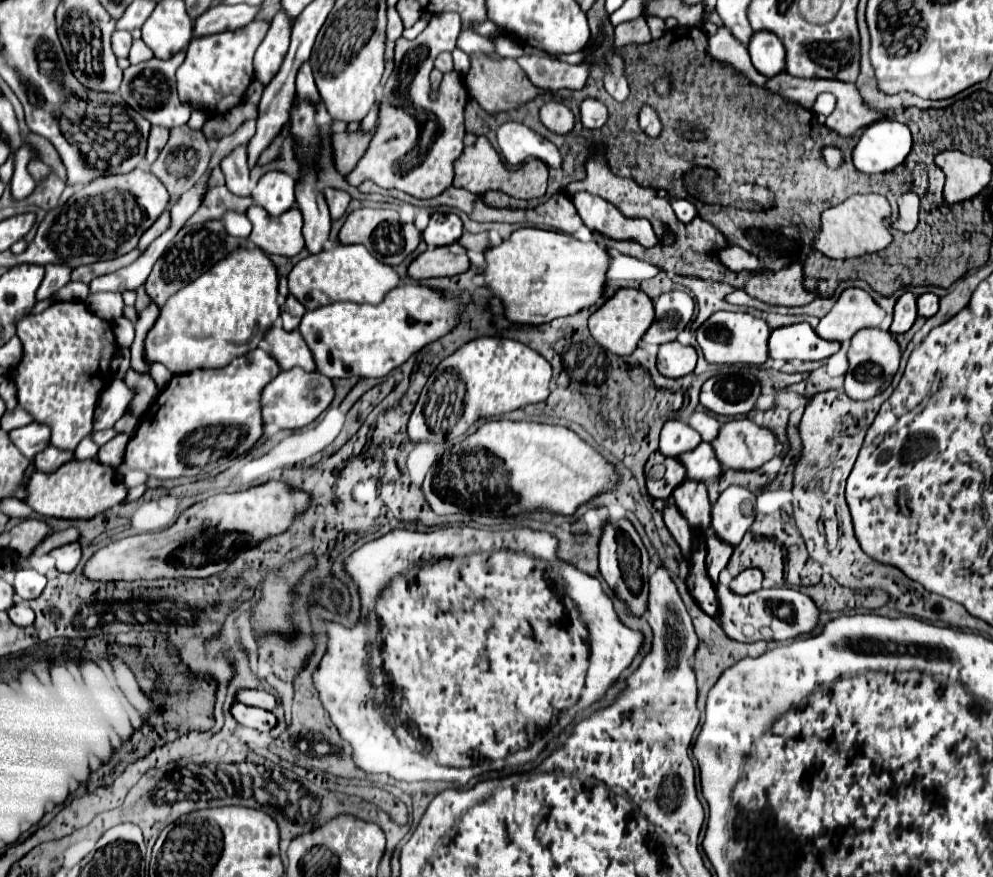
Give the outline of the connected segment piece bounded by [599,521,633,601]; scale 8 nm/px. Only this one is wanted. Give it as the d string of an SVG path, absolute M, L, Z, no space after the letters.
M607 521L603 525L601 531L601 539L599 539L599 571L603 575L603 579L609 583L609 587L627 601L629 595L633 595L629 591L629 587L625 585L623 577L621 577L621 569L619 569L619 559L617 559L617 533L615 533L615 525L611 521Z

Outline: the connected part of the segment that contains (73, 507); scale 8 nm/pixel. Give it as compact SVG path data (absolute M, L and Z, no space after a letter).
M73 459L51 473L33 471L27 483L27 495L23 503L43 517L91 519L103 513L105 509L111 509L113 505L121 503L125 495L127 495L127 489L123 483L113 485L113 467L101 465L97 459L85 459L85 461Z

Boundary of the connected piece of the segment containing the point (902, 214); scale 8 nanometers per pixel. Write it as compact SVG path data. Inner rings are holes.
M903 193L897 199L899 205L899 219L893 223L895 229L903 233L911 233L919 221L919 197L917 193Z

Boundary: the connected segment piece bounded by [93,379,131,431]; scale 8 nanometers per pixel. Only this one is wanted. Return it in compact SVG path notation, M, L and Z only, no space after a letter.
M115 379L115 381L109 381L107 387L101 391L99 401L111 401L111 405L105 407L105 411L95 417L95 421L93 421L95 431L109 429L115 425L115 421L125 413L127 405L131 401L131 391L127 389L127 385L121 379Z

